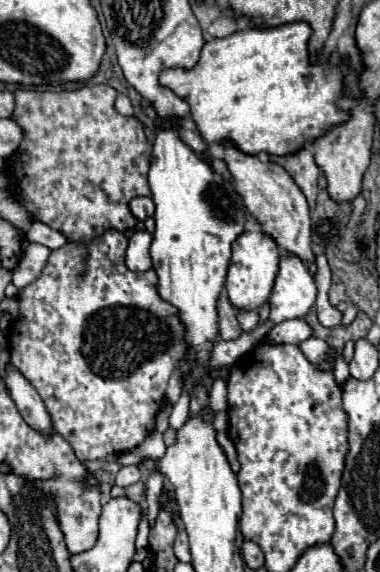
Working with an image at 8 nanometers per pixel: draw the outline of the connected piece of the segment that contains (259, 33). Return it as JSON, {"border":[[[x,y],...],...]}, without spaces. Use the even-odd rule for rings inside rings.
{"border":[[[306,22],[282,24],[276,28],[248,28],[234,32],[224,38],[214,38],[202,46],[200,60],[192,70],[162,70],[160,84],[170,88],[190,106],[190,114],[200,130],[200,136],[208,144],[232,142],[240,146],[244,154],[290,154],[304,146],[306,140],[316,140],[328,132],[334,124],[348,118],[348,112],[336,106],[336,98],[342,94],[342,76],[346,74],[344,64],[310,64],[308,60],[308,38],[312,28]]]}

